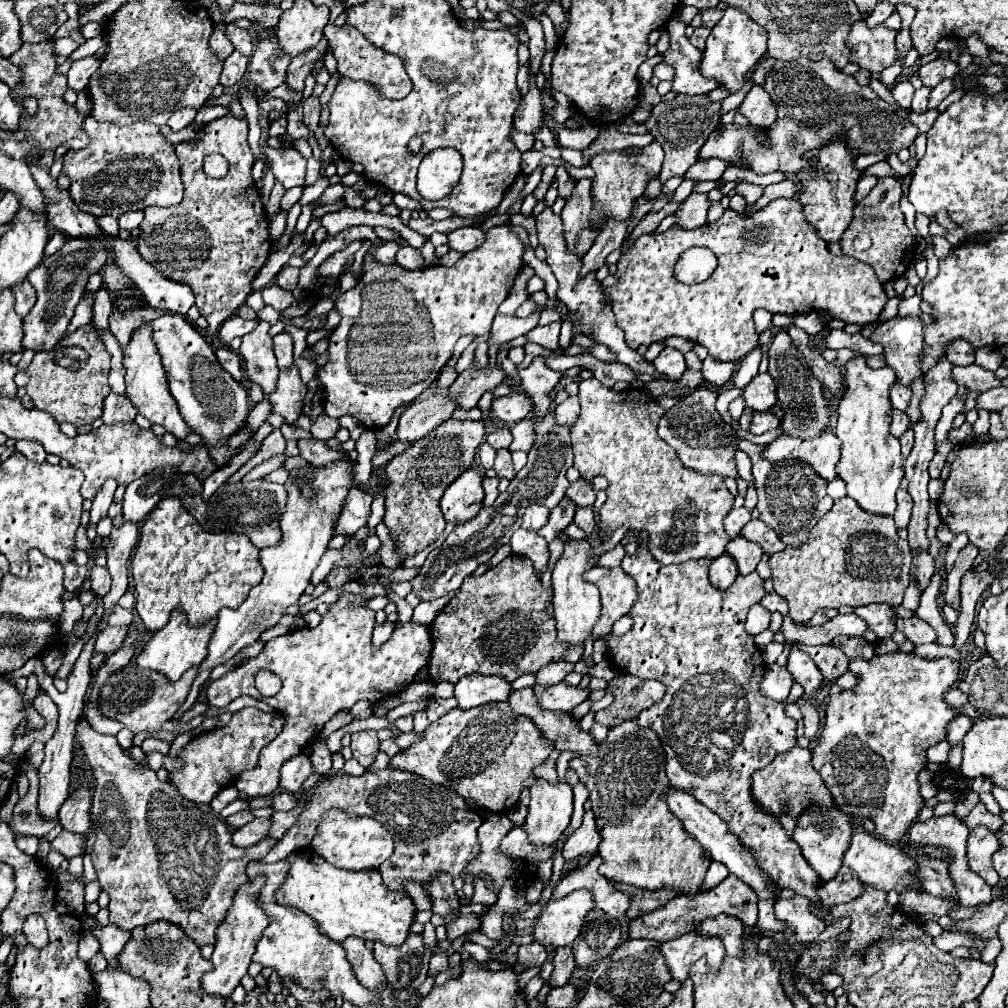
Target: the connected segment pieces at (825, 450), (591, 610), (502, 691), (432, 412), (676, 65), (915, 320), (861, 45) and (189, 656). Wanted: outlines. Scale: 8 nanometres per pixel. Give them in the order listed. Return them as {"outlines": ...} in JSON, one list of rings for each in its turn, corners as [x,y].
{"outlines":[[[[824,432],[820,438],[812,440],[800,440],[790,436],[780,436],[766,444],[764,456],[770,462],[782,462],[782,460],[800,460],[806,462],[818,472],[824,480],[836,478],[836,462],[840,458],[838,452],[838,438],[834,432]]],[[[566,532],[560,534],[564,540],[564,554],[556,562],[552,570],[552,588],[554,588],[554,618],[556,618],[556,630],[558,640],[566,642],[570,646],[584,644],[586,638],[592,636],[592,628],[598,622],[600,616],[600,594],[598,588],[590,582],[584,582],[582,574],[598,564],[598,558],[592,556],[592,546],[586,540],[570,540]]],[[[470,674],[458,680],[454,696],[458,700],[458,708],[468,710],[486,702],[502,702],[508,698],[512,686],[500,676],[482,676]]],[[[434,388],[434,394],[422,402],[412,404],[400,416],[396,428],[396,442],[420,440],[426,432],[432,432],[442,420],[448,420],[456,410],[456,402],[448,398],[448,388]]],[[[680,20],[668,22],[670,48],[662,54],[664,62],[674,68],[672,90],[678,94],[706,94],[718,86],[716,80],[708,80],[698,72],[702,52],[686,36],[686,26]]],[[[894,316],[886,320],[872,332],[870,340],[884,346],[886,364],[896,370],[898,384],[912,386],[912,382],[922,376],[918,356],[922,348],[926,348],[926,342],[924,322],[918,316]]],[[[864,20],[856,22],[846,38],[846,44],[852,50],[850,62],[856,62],[860,68],[870,72],[880,72],[892,66],[898,60],[896,34],[896,30],[882,24],[868,28]]],[[[176,610],[170,616],[170,622],[162,630],[154,632],[154,636],[146,642],[144,650],[136,656],[136,664],[140,668],[150,668],[150,670],[160,672],[170,682],[178,680],[186,670],[198,666],[206,658],[206,646],[208,646],[208,640],[210,640],[212,632],[214,632],[214,620],[208,622],[208,624],[204,624],[204,626],[192,628],[192,626],[188,626],[186,616]]]]}

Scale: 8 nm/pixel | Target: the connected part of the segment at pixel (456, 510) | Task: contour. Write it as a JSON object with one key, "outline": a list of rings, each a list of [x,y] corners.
{"outline":[[[478,466],[468,468],[446,488],[442,494],[442,514],[448,522],[462,524],[468,518],[476,516],[478,510],[482,508],[484,500],[484,490],[482,490],[482,470]]]}

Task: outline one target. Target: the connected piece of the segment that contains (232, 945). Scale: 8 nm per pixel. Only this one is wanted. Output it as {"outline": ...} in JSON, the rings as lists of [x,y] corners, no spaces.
{"outline":[[[260,876],[254,882],[248,882],[242,888],[238,888],[238,892],[234,894],[234,902],[216,934],[214,954],[210,958],[210,962],[214,964],[214,970],[210,970],[202,976],[202,990],[206,994],[216,994],[216,996],[228,998],[234,992],[234,988],[240,984],[240,980],[248,974],[248,966],[250,966],[252,954],[254,954],[254,944],[262,936],[262,930],[266,928],[266,922],[268,922],[266,914],[258,906],[258,892],[260,892],[262,884],[264,884],[264,878]]]}

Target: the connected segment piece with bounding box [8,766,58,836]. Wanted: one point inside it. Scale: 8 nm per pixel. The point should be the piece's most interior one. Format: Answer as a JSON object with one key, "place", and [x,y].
{"place":[26,821]}

